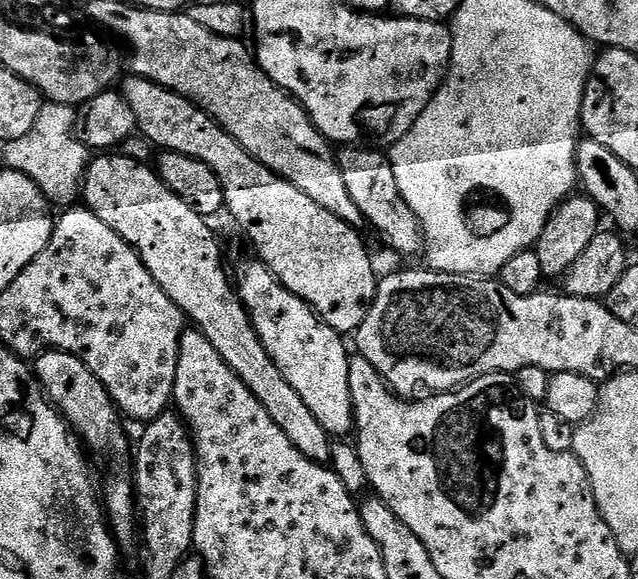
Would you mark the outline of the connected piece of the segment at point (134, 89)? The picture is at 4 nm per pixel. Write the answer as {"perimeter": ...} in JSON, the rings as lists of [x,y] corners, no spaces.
{"perimeter":[[[129,75],[127,79],[124,88],[122,87],[122,95],[136,120],[139,135],[149,139],[157,149],[186,154],[186,158],[198,158],[198,162],[206,162],[206,166],[210,166],[210,170],[218,174],[218,182],[222,182],[227,215],[232,215],[240,223],[241,230],[248,235],[248,240],[256,251],[253,253],[270,269],[274,278],[278,278],[278,282],[282,282],[282,286],[286,286],[290,294],[305,300],[333,330],[341,334],[355,333],[362,326],[374,302],[378,283],[378,275],[372,269],[372,260],[368,257],[368,248],[364,245],[363,238],[356,233],[359,231],[353,225],[342,222],[342,218],[330,214],[330,210],[318,206],[318,202],[302,194],[298,186],[286,182],[278,174],[262,166],[262,162],[255,160],[249,152],[242,150],[242,146],[238,146],[234,138],[230,138],[222,125],[217,124],[185,96],[163,88],[161,84],[156,84],[145,76]]]}

